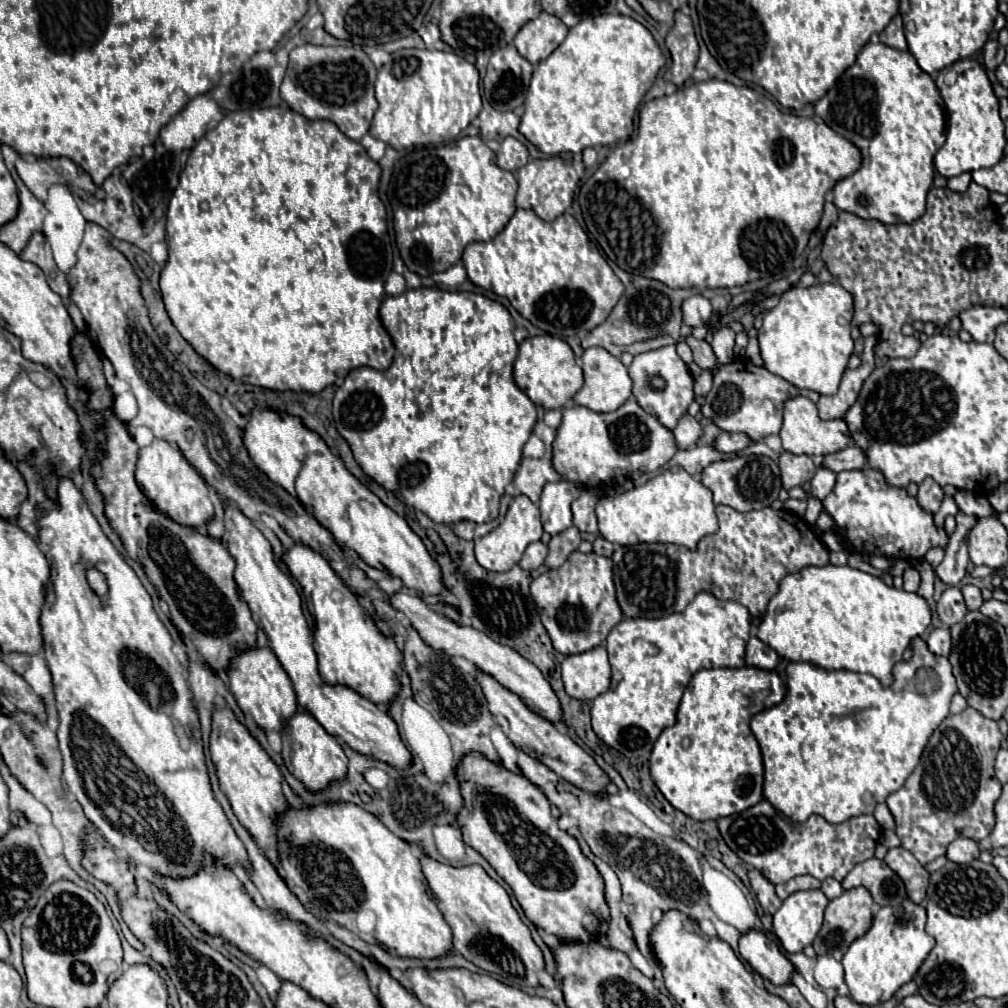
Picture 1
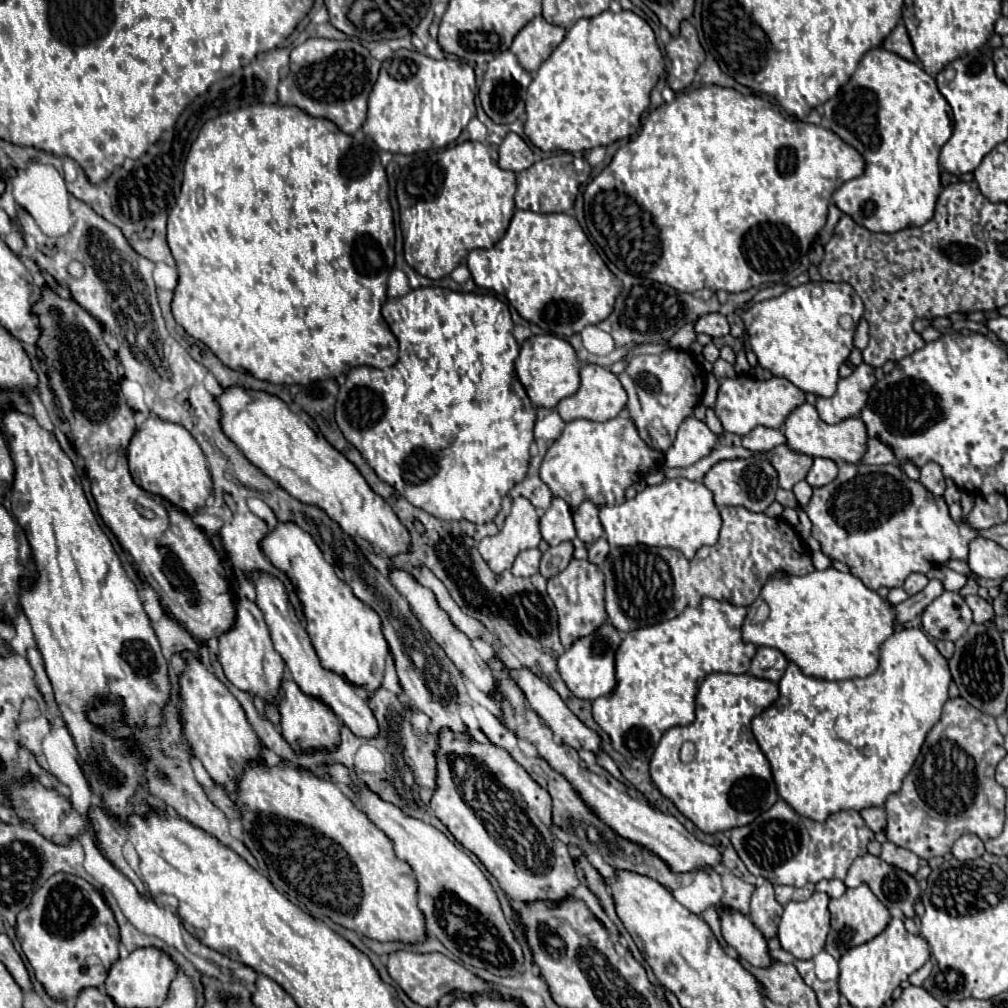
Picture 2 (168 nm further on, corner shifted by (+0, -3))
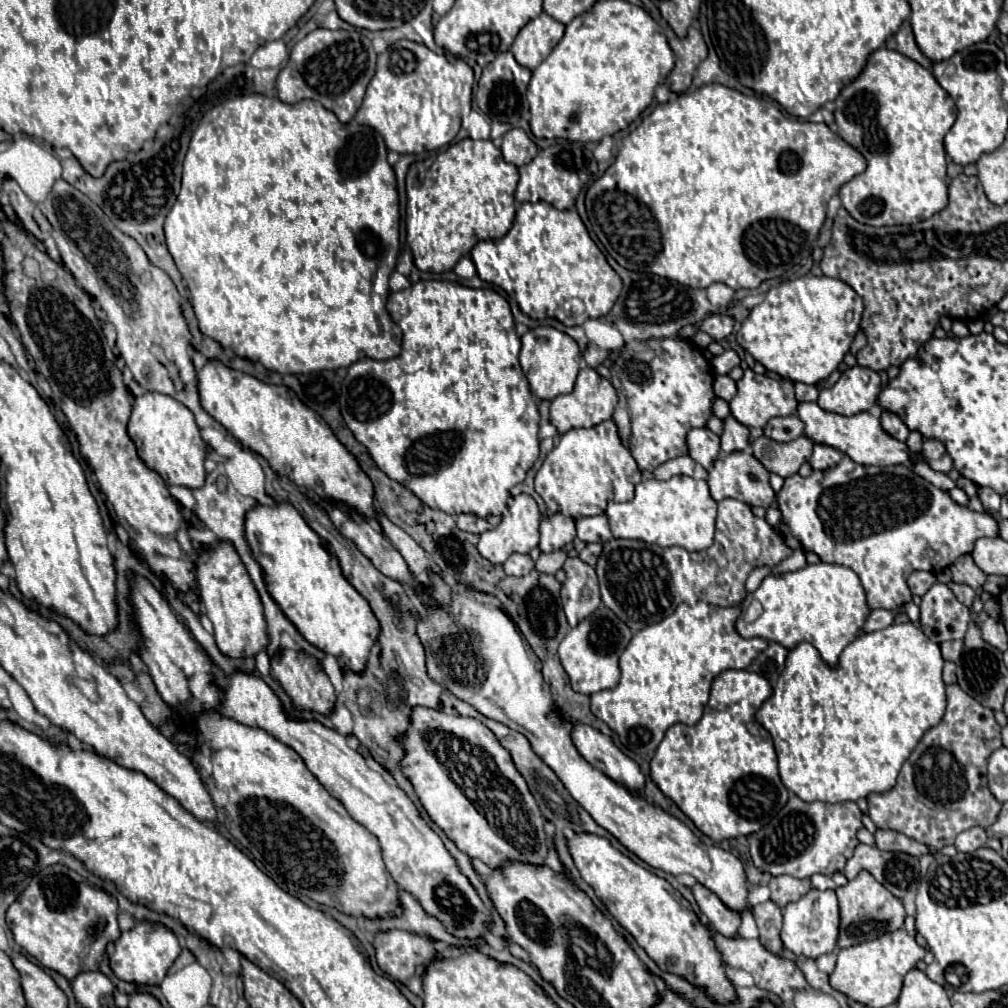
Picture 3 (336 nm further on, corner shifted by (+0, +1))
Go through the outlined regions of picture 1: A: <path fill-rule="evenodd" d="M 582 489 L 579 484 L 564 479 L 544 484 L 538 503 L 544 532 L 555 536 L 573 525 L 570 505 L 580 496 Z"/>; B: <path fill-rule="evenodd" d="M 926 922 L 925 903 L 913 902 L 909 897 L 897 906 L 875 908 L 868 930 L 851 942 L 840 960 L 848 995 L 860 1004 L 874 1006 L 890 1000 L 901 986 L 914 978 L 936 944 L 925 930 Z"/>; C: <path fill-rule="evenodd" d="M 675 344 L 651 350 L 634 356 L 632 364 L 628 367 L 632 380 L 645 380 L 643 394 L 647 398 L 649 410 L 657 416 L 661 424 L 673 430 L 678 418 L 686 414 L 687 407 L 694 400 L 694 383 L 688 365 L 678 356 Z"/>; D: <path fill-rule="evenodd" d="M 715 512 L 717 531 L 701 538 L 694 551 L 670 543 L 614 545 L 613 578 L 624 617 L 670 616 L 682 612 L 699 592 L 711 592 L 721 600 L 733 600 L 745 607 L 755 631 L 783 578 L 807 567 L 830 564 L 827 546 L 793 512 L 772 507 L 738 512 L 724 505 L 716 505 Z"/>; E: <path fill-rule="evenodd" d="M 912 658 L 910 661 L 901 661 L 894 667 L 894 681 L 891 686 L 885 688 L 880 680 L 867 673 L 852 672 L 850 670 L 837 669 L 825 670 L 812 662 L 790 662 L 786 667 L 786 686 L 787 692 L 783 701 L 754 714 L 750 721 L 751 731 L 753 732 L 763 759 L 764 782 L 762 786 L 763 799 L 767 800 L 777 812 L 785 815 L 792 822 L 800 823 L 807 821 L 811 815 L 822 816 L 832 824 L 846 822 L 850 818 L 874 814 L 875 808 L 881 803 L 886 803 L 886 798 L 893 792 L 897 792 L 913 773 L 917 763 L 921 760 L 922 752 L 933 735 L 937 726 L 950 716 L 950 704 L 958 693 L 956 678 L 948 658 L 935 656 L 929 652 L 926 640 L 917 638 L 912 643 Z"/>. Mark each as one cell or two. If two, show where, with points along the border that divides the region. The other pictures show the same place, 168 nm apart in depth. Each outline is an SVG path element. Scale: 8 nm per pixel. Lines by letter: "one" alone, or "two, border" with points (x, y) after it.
A: one
B: one
C: one
D: one
E: one

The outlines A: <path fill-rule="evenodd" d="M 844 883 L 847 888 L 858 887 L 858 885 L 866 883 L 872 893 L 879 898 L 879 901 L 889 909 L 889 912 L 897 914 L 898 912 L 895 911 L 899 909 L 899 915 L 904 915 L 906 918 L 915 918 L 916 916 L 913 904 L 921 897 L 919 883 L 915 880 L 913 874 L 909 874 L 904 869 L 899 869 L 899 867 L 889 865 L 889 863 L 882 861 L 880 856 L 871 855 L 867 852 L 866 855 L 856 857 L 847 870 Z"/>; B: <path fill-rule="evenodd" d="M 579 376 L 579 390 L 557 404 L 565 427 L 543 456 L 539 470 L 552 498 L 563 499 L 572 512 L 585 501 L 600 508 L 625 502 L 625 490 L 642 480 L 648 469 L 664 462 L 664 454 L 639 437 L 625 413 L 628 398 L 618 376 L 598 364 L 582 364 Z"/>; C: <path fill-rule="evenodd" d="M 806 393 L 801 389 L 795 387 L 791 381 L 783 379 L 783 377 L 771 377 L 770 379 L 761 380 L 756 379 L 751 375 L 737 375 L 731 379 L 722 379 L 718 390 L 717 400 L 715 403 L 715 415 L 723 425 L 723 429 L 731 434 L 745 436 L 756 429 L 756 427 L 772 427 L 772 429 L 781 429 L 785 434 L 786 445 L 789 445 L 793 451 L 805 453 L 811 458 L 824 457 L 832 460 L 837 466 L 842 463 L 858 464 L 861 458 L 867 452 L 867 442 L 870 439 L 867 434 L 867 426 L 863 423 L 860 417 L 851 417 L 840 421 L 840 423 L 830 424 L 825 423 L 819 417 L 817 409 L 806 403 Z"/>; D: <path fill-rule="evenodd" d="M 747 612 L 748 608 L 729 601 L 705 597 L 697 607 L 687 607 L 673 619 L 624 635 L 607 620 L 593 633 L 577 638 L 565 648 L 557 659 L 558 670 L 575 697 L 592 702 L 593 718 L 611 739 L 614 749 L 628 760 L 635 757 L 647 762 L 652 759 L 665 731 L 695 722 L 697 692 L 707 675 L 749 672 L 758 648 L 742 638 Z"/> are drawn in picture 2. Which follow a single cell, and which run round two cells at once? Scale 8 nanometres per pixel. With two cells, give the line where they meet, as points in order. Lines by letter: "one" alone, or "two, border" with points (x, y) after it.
A: one
B: two, border (624, 413), (622, 412), (603, 421), (575, 418), (566, 422)
C: two, border (805, 402), (799, 404), (786, 417), (781, 429)
D: two, border (623, 635), (615, 651), (616, 683), (609, 692), (591, 701)

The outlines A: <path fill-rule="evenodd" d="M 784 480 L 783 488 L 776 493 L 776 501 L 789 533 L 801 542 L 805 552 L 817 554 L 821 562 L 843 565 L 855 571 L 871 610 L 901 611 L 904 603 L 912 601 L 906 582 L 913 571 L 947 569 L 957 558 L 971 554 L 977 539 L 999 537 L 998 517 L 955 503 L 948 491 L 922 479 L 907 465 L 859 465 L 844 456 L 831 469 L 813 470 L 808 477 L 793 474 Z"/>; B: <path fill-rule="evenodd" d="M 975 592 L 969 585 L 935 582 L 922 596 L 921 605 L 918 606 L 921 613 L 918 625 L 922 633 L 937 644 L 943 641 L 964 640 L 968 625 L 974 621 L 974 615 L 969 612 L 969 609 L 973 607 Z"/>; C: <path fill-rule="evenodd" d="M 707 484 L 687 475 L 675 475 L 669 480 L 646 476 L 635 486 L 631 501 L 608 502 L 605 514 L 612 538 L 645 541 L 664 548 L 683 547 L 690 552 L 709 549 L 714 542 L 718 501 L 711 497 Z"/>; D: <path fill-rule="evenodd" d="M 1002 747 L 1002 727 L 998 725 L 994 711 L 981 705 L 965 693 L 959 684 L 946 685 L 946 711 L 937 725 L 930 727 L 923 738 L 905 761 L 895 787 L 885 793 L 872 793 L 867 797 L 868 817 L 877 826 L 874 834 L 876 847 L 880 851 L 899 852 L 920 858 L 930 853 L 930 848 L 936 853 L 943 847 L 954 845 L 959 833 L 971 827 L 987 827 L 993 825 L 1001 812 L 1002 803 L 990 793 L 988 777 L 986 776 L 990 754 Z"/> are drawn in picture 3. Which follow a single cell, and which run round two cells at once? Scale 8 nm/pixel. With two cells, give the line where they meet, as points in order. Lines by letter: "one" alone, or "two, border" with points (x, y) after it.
A: one
B: two, border (948, 584), (953, 595), (968, 609)
C: one
D: two, border (877, 829), (892, 829), (902, 832), (914, 840), (926, 844), (929, 848)

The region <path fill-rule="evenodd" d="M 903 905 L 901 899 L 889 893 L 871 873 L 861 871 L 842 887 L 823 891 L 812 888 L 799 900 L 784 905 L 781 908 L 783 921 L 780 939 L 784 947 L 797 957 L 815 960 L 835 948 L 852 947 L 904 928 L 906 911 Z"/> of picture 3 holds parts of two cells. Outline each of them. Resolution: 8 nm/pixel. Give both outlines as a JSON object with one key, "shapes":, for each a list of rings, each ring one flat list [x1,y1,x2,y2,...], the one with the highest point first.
{"shapes":[[[867,871,858,873,855,879,848,881,842,887,834,889,840,911,839,934,836,948,844,949,863,943,885,933,892,933,904,928,903,921,906,911,901,899,889,893,875,877]],[[812,888,799,900,784,905,781,912,783,921,780,939,783,940,784,947,795,953,797,957,804,956,815,960,821,955,831,953,836,948,840,911,834,890,819,891]]]}

